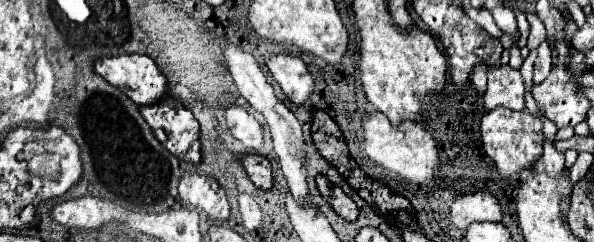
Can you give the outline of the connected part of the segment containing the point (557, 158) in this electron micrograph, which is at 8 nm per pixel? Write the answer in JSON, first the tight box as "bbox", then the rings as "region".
{"bbox":[535,140,565,178],"region":[[[545,140],[543,156],[541,156],[541,160],[535,164],[535,170],[537,170],[537,172],[545,172],[545,174],[557,178],[557,176],[563,172],[563,162],[565,162],[563,154],[557,152],[557,148],[553,148],[553,142]]]}

